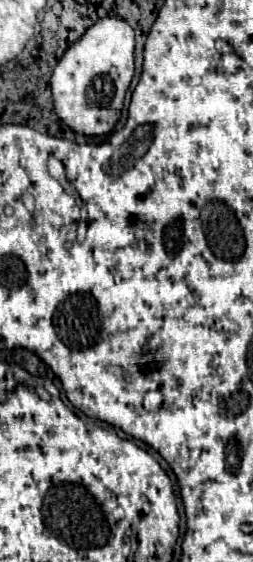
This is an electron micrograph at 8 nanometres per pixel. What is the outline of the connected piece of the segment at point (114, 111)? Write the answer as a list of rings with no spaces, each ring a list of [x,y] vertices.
[[[104,18],[74,42],[54,68],[50,86],[54,112],[76,134],[102,136],[116,126],[134,76],[134,30],[122,18]]]

